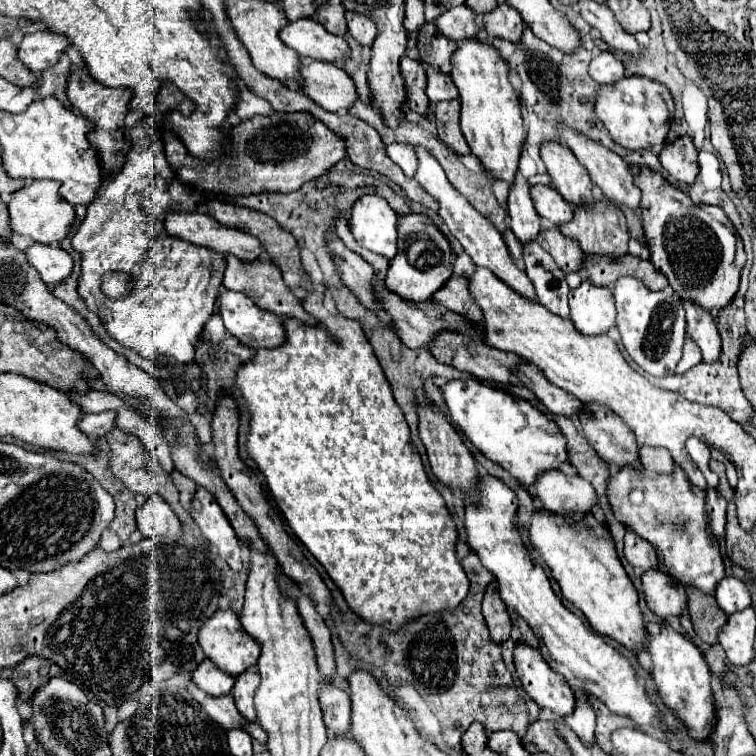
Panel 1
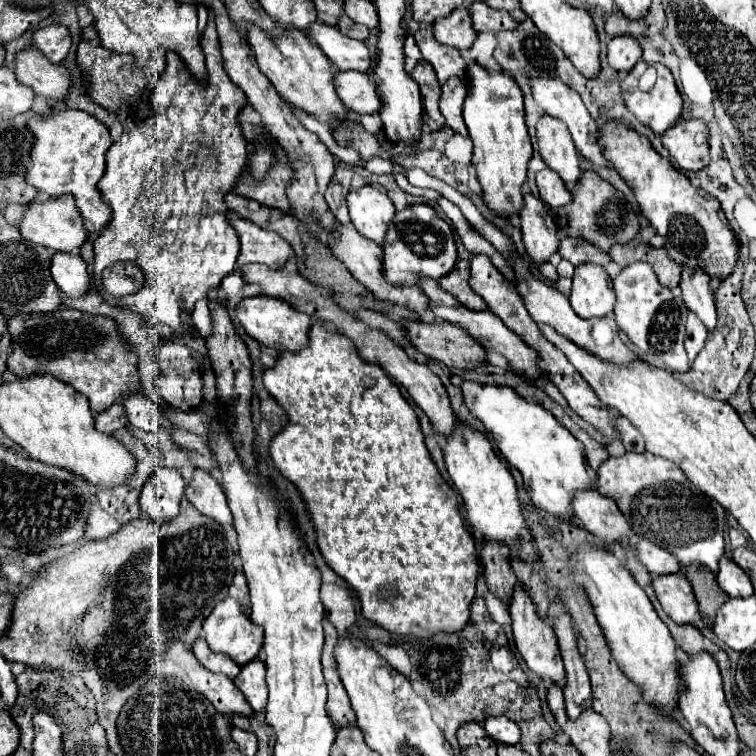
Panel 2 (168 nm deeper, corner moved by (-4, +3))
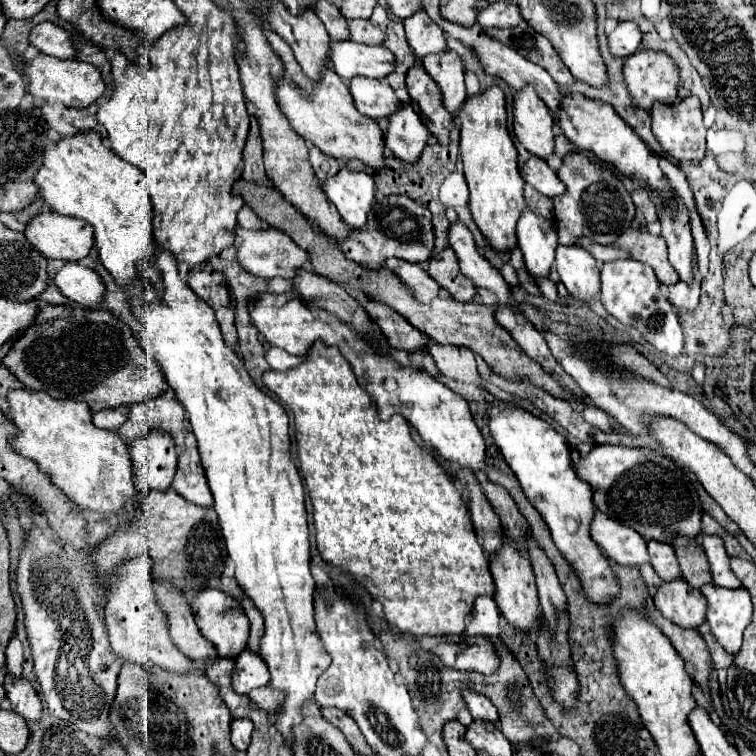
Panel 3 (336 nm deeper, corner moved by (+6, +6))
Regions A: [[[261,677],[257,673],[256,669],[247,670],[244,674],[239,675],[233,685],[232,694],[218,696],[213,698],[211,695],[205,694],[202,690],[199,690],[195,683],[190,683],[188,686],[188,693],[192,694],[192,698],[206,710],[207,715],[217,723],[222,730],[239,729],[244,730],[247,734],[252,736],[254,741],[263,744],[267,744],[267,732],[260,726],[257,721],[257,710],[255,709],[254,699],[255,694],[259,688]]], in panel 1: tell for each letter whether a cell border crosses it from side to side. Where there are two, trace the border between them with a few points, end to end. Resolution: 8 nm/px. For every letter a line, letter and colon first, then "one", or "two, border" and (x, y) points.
A: two, border (232, 694), (231, 697), (236, 709), (249, 721), (256, 721)

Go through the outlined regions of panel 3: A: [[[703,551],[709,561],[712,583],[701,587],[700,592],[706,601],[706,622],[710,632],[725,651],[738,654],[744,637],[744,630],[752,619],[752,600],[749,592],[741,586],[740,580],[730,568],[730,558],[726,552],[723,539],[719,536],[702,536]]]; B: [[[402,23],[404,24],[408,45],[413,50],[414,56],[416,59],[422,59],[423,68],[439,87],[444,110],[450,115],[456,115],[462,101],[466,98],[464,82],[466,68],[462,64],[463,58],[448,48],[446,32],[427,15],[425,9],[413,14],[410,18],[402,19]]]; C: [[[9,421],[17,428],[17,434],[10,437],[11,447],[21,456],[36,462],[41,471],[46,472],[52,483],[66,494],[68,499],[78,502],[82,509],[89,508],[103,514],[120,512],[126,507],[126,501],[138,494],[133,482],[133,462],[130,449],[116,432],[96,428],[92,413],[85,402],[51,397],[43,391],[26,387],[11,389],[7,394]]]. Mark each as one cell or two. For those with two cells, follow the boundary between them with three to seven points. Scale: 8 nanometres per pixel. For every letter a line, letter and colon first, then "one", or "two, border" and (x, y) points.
A: two, border (712, 583), (732, 589), (740, 586)
B: two, border (450, 50), (439, 54), (426, 55), (422, 59)
C: one

